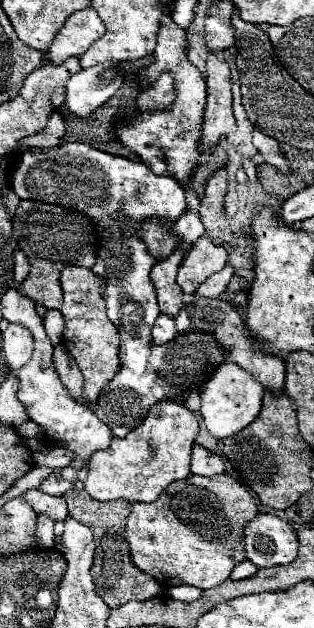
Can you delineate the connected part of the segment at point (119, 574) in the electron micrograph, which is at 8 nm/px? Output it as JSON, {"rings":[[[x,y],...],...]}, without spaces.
{"rings":[[[76,488],[64,494],[68,502],[68,512],[74,520],[86,524],[94,532],[96,542],[96,554],[92,564],[92,578],[96,586],[96,594],[110,606],[118,608],[130,600],[150,600],[162,592],[162,586],[146,572],[134,566],[128,550],[128,542],[124,540],[124,526],[126,518],[130,514],[130,502],[124,500],[112,500],[112,502],[98,502],[92,496],[88,496],[84,490],[78,492]]]}

